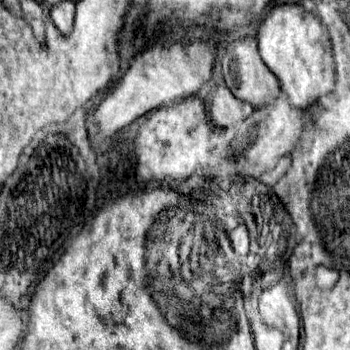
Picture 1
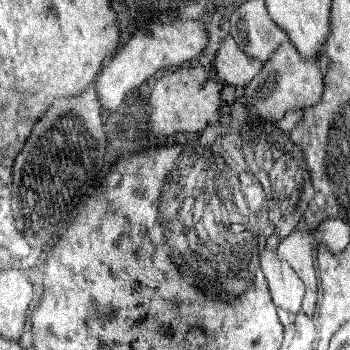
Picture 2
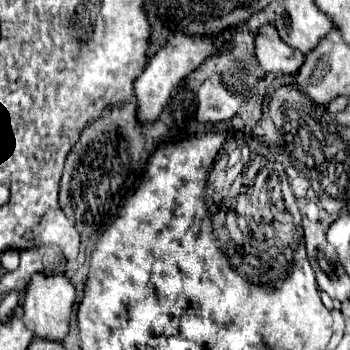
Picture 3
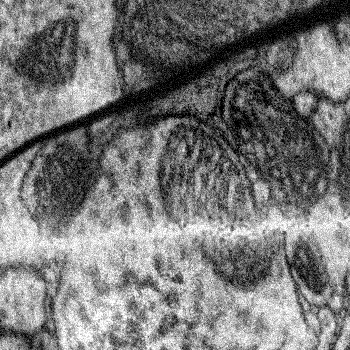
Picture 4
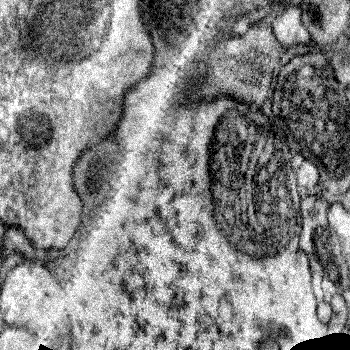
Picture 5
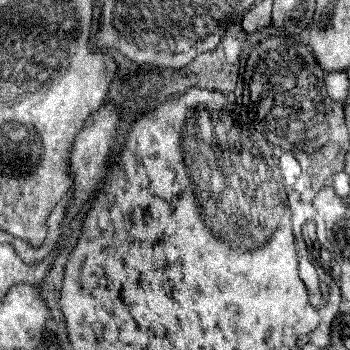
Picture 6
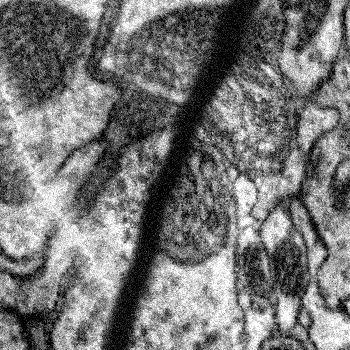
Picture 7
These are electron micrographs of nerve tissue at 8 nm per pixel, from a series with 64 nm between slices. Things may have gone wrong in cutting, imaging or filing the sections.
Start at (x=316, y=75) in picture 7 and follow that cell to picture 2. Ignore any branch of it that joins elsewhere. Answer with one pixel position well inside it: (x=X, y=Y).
(x=288, y=82)

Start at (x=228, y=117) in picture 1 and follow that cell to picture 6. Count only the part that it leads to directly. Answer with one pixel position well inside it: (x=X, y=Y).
(x=260, y=16)

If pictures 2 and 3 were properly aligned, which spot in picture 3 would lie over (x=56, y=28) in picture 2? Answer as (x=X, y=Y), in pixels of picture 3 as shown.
(x=98, y=23)

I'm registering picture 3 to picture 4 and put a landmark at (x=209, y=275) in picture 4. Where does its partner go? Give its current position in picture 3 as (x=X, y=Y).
(x=229, y=270)

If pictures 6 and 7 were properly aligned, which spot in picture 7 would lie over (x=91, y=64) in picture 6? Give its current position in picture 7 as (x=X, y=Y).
(x=101, y=81)

